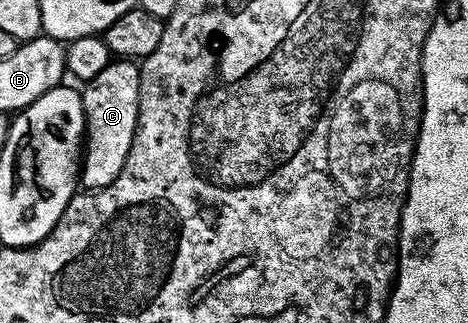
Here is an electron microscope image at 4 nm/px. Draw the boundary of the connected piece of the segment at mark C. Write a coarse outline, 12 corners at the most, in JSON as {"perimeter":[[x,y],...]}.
{"perimeter":[[110,60],[80,90],[79,181],[107,187],[137,130],[141,71]]}

